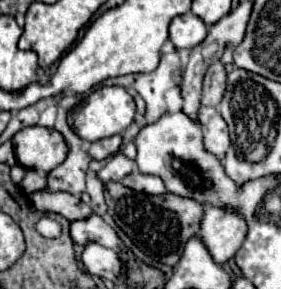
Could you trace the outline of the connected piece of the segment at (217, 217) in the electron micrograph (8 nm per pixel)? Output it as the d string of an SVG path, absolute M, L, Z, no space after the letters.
M211 206L205 210L201 220L199 238L211 252L217 264L225 264L231 260L245 240L245 218L241 214L233 214L233 210Z

